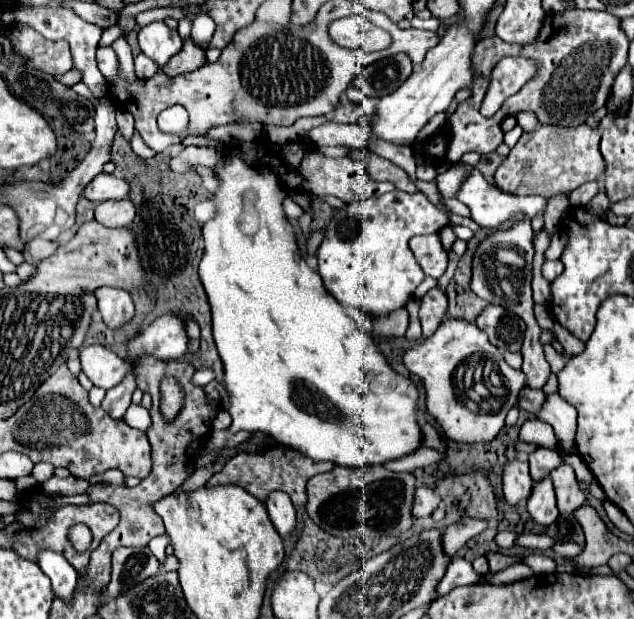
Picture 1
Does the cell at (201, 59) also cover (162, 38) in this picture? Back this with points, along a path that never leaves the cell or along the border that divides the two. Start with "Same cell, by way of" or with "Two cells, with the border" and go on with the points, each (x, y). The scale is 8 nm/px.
Two cells, with the border (162, 71), (169, 63), (169, 60), (181, 51), (184, 40)

